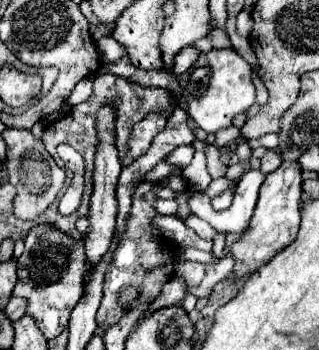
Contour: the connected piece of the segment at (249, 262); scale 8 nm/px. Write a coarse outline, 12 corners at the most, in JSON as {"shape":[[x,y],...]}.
{"shape":[[298,162],[260,186],[248,232],[228,254],[226,282],[256,272],[296,240]]}

